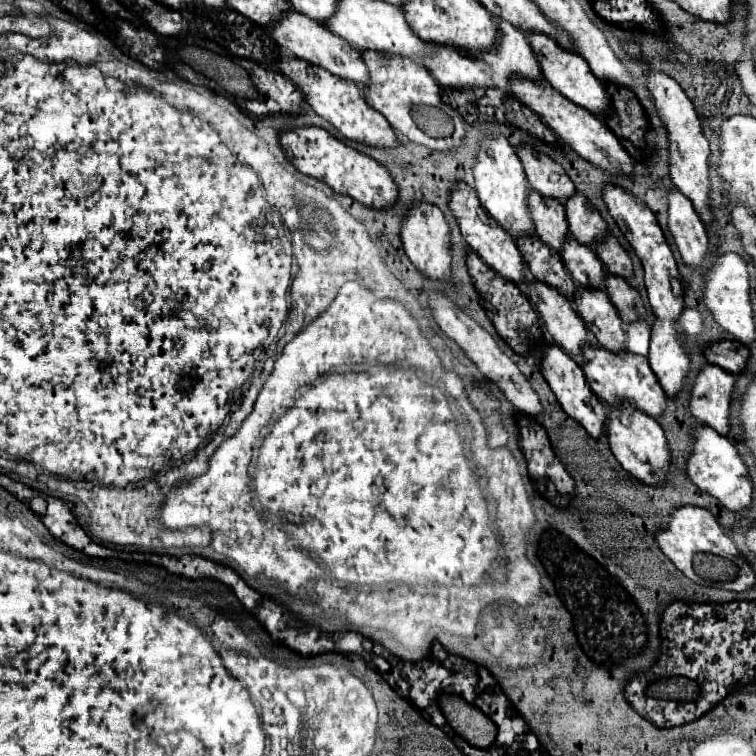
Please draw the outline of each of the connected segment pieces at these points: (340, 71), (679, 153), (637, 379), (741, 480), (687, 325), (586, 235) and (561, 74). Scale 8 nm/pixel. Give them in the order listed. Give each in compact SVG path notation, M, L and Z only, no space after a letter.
M290 10L290 14L286 14L286 18L282 18L282 22L278 22L278 26L274 26L274 30L270 30L270 38L278 44L280 50L294 54L296 58L302 58L314 66L320 66L320 68L332 72L334 76L340 76L344 80L350 80L350 82L356 82L362 86L368 84L368 68L360 60L358 48L350 46L342 38L336 38L322 24L314 22L312 18L306 18L304 14L296 12L296 10Z
M648 70L648 92L650 98L654 102L654 108L658 112L658 116L662 118L666 130L668 130L668 170L670 170L670 180L674 182L674 186L692 200L696 212L700 214L700 218L704 222L712 220L710 214L710 206L708 206L708 154L710 154L710 146L708 140L702 134L700 128L700 120L696 116L696 110L692 106L692 102L688 100L688 96L684 94L684 90L680 88L680 84L670 78L664 72L654 72Z
M594 344L582 356L582 370L586 374L590 390L610 406L618 406L622 400L630 400L632 404L636 404L636 408L652 418L660 416L666 408L666 394L658 384L654 372L650 370L646 356L638 356L628 350L626 354L610 354L610 350L602 350L602 346Z
M698 426L694 428L694 446L686 460L686 476L692 484L696 484L702 492L714 496L722 506L726 506L732 512L738 512L746 508L752 500L752 482L746 474L746 466L742 458L738 456L738 450L732 442L728 442L724 436L720 436L710 426Z
M686 308L680 318L678 318L678 324L680 324L680 330L686 334L686 336L692 336L692 334L700 334L704 324L702 324L702 314L698 310L690 310Z
M582 192L574 194L574 198L568 198L564 202L564 208L566 208L566 220L568 220L570 234L584 246L594 248L596 244L594 240L602 238L608 230L600 212L592 206L592 202Z
M528 34L528 38L530 38L530 46L542 66L542 76L574 104L590 110L596 116L604 116L606 108L610 108L610 98L608 98L604 84L598 78L594 78L594 74L590 72L590 66L586 64L586 60L580 54L558 46L558 42L554 42L554 38L546 38L546 34Z

